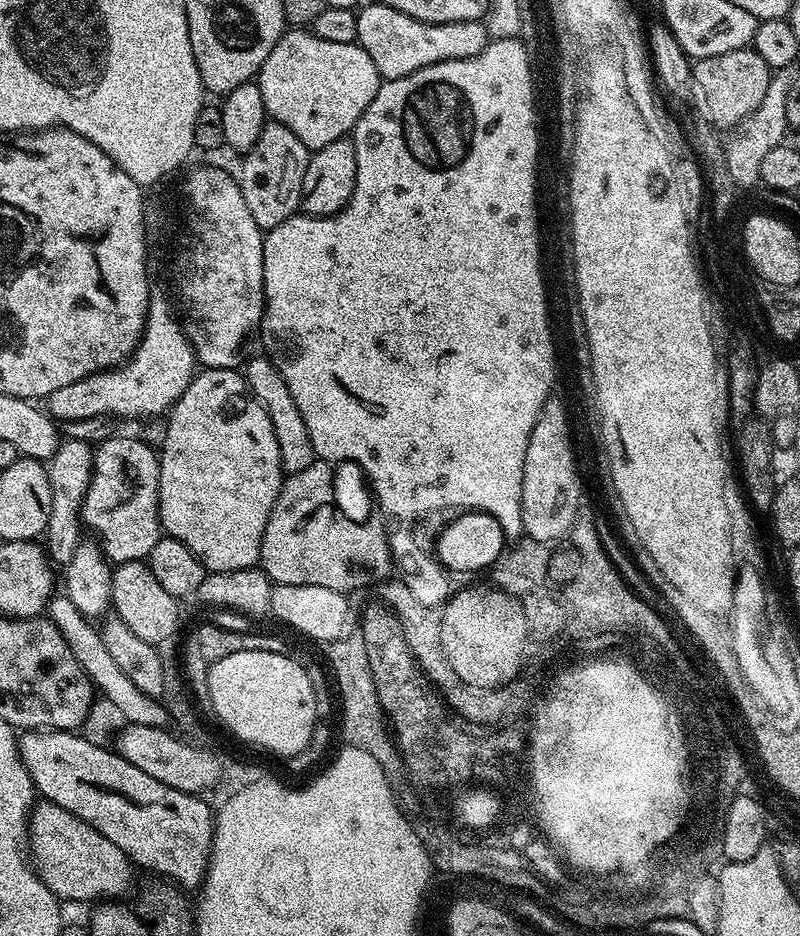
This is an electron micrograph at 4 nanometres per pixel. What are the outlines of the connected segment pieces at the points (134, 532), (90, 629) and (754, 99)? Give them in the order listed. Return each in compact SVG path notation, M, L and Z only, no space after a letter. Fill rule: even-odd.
M117 434L95 445L92 462L92 477L86 490L80 519L85 529L92 528L104 556L113 565L144 560L150 550L154 550L160 541L160 458L157 449L143 444L140 440L131 440L128 436Z
M54 594L48 599L46 607L47 619L66 638L66 646L70 646L70 654L82 666L82 670L90 677L92 683L104 694L105 698L121 712L124 720L134 725L150 725L152 727L165 727L168 722L168 712L160 704L157 697L146 695L136 688L136 685L122 672L113 667L111 656L101 636L101 631L91 622L85 619L84 615L70 598L63 594Z
M755 47L730 50L730 54L718 54L714 58L702 58L692 65L694 102L696 115L705 125L717 130L731 130L752 115L752 112L766 98L773 69L758 54Z

